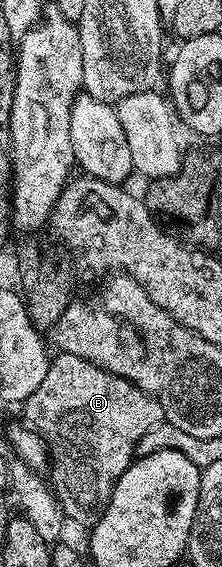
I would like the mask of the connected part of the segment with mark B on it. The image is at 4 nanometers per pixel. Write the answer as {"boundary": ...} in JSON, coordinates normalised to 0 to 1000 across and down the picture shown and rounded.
{"boundary":[[[261,623],[225,637],[194,677],[176,677],[135,702],[113,704],[104,721],[108,743],[185,767],[221,794],[212,843],[288,912],[378,931],[414,931],[450,917],[536,840],[554,840],[563,827],[608,813],[626,776],[644,776],[644,769],[662,769],[662,762],[712,751],[743,734],[703,702],[644,693],[572,668],[518,663],[356,628],[284,623]]]}

